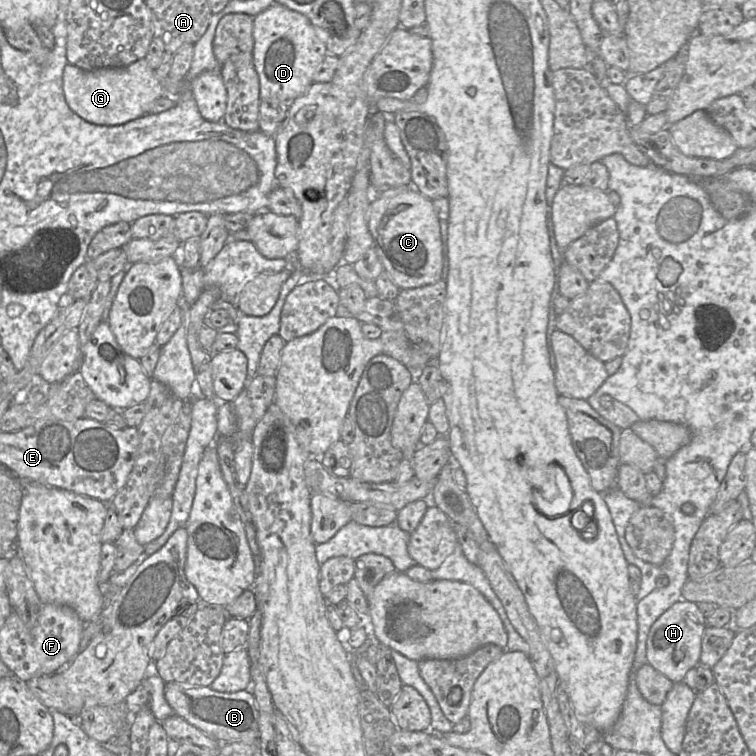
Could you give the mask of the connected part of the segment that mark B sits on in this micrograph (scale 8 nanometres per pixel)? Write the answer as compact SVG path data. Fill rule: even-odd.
M168 682L164 698L174 715L186 720L205 734L220 742L257 742L259 736L259 710L253 694L246 690L218 692L210 686L189 686Z

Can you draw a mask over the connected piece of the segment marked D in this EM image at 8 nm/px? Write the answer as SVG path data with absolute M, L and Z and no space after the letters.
M280 4L254 16L253 63L259 76L260 98L277 97L292 101L313 83L313 76L328 54L315 27L303 14Z

